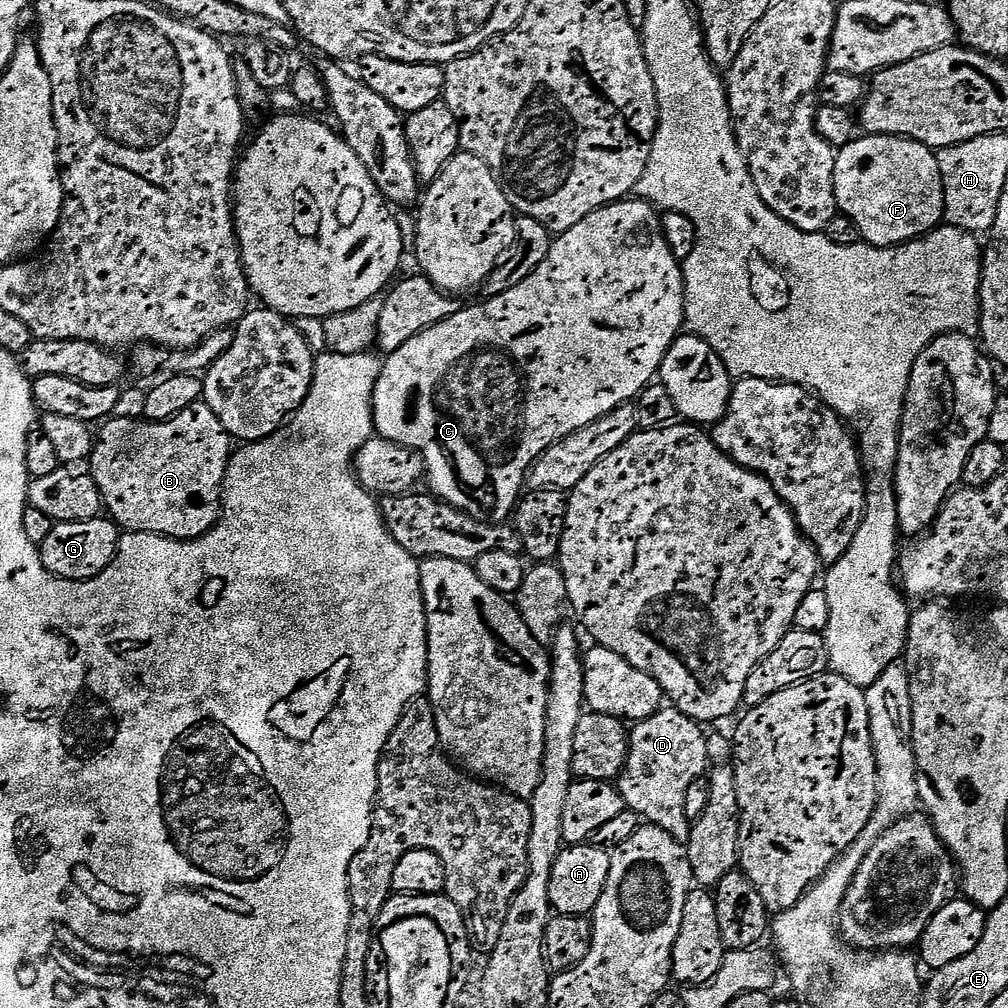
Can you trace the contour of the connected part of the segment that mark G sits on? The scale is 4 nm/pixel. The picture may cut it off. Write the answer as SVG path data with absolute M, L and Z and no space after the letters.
M111 519L66 520L51 525L52 529L39 541L40 557L55 576L63 580L92 580L112 564L120 547L121 529Z

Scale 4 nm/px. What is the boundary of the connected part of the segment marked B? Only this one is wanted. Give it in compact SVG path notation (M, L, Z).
M197 402L189 406L186 410L182 410L176 416L172 416L169 420L146 420L143 418L137 418L137 420L116 419L109 419L103 425L105 428L101 432L98 432L92 445L92 454L90 457L90 465L92 464L90 475L94 478L94 482L98 486L100 499L103 507L106 509L107 515L121 529L129 532L157 532L159 536L172 536L176 540L194 540L213 528L216 521L220 519L222 497L224 494L224 475L228 469L229 459L234 451L234 437L226 430L226 426L222 426L222 422L218 422L218 414L214 414L214 410L210 410L208 404Z

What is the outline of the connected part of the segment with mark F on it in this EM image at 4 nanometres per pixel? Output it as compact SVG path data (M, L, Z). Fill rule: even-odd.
M857 135L849 144L839 145L834 162L834 194L837 209L851 220L859 239L876 248L891 248L923 237L944 220L944 187L935 151L907 136Z

